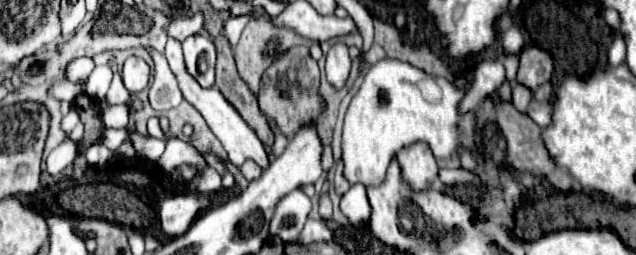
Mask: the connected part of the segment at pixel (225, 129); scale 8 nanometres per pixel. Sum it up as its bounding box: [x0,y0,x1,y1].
[165,39,269,169]

